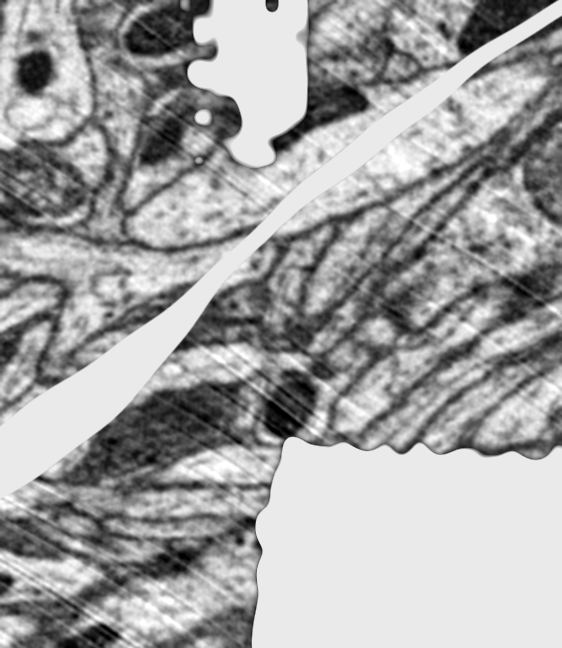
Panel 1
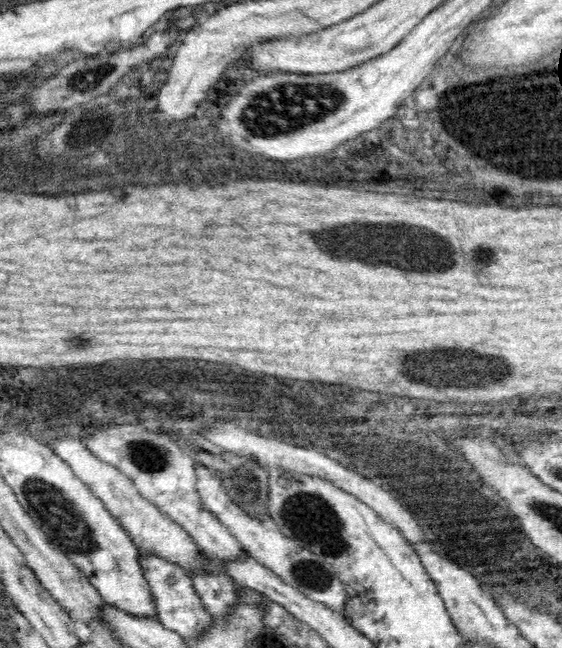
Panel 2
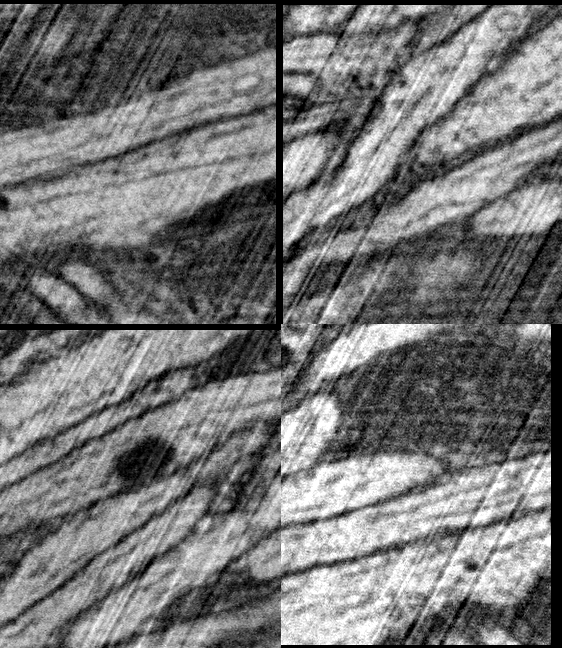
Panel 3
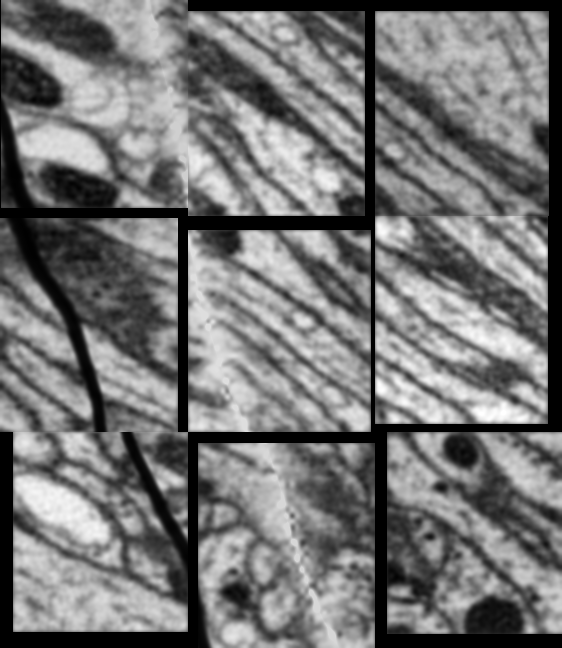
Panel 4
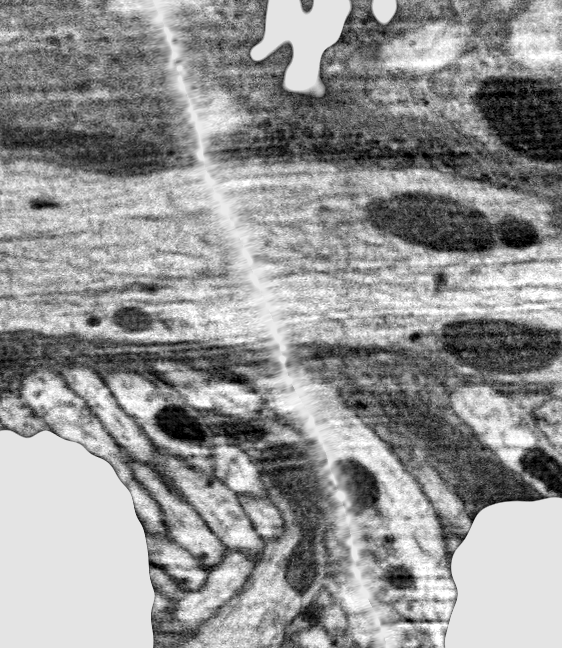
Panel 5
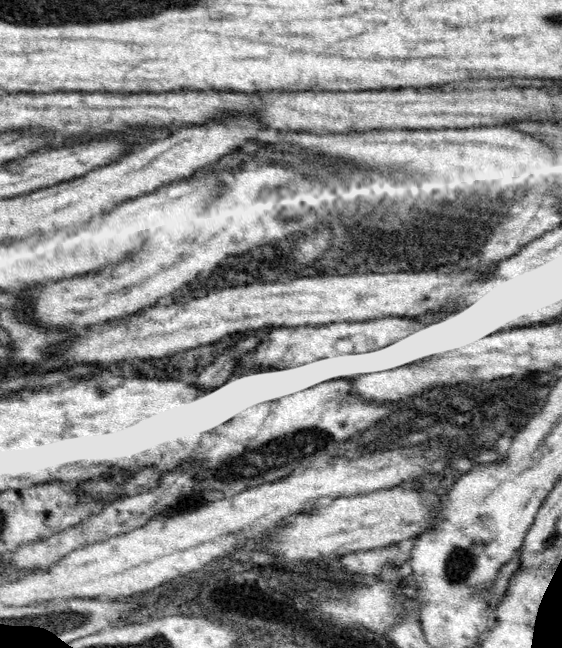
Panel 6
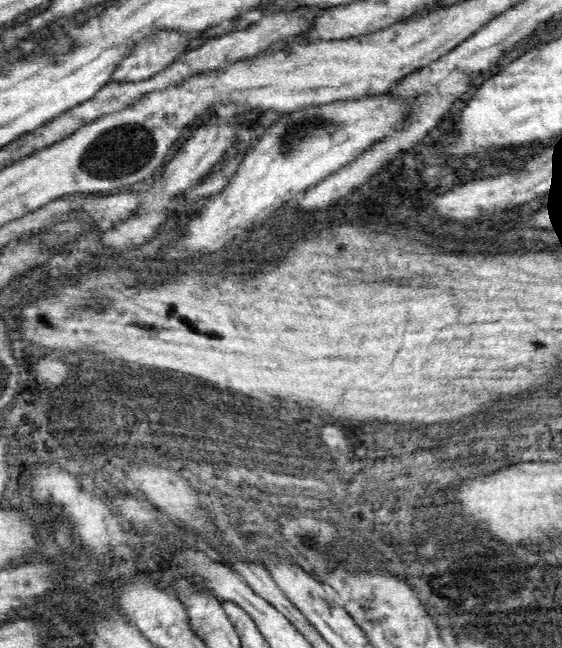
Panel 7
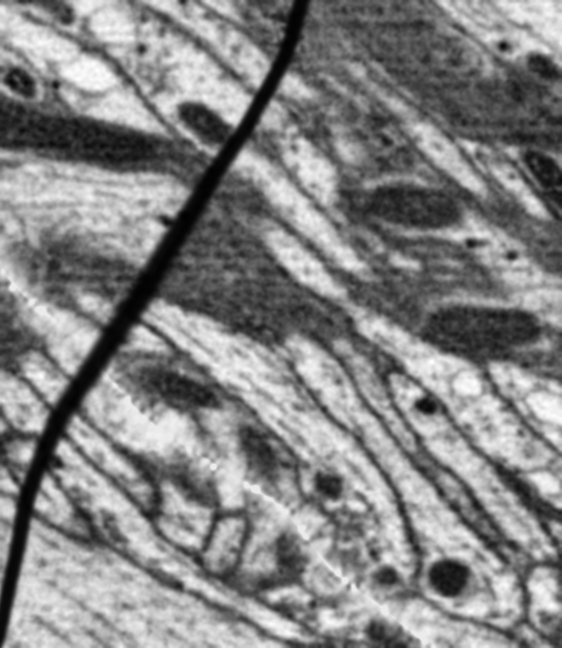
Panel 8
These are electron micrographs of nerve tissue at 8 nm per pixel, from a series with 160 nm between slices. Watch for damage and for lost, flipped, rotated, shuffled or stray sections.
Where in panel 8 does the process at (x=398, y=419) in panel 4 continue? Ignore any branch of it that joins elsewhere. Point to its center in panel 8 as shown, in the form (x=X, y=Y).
(x=426, y=416)

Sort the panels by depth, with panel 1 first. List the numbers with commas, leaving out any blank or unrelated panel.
1, 6, 3, 7, 2, 5, 8, 4

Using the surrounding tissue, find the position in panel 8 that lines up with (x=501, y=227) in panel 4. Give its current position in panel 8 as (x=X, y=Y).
(x=497, y=176)

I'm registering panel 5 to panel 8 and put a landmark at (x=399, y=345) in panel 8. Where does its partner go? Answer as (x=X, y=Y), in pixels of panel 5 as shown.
(x=425, y=358)

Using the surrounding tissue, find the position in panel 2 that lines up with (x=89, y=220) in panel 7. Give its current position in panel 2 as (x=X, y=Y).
(x=58, y=207)

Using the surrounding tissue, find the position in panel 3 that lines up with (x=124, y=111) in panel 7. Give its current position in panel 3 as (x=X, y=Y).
(x=153, y=419)

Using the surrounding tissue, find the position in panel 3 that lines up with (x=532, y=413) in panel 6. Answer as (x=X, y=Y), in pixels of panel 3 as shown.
(x=21, y=592)

